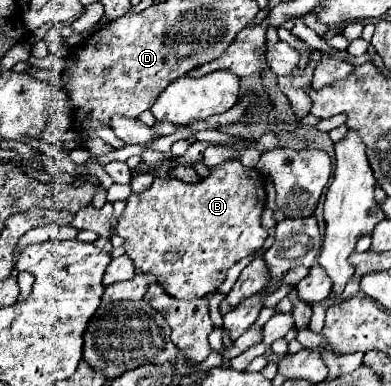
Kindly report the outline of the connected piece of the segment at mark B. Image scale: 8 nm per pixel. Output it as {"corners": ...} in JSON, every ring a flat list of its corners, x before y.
{"corners":[[229,160,211,168,209,178,197,184,155,178,149,190,127,198,115,232,125,238,123,248,135,268,153,274,169,296,193,300,217,292,233,264,261,250,269,236,259,222,263,206,265,176]]}

